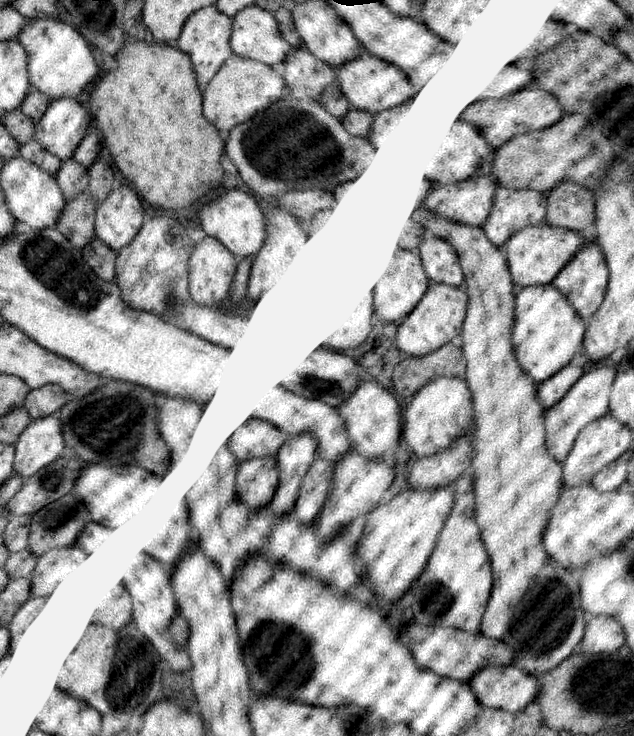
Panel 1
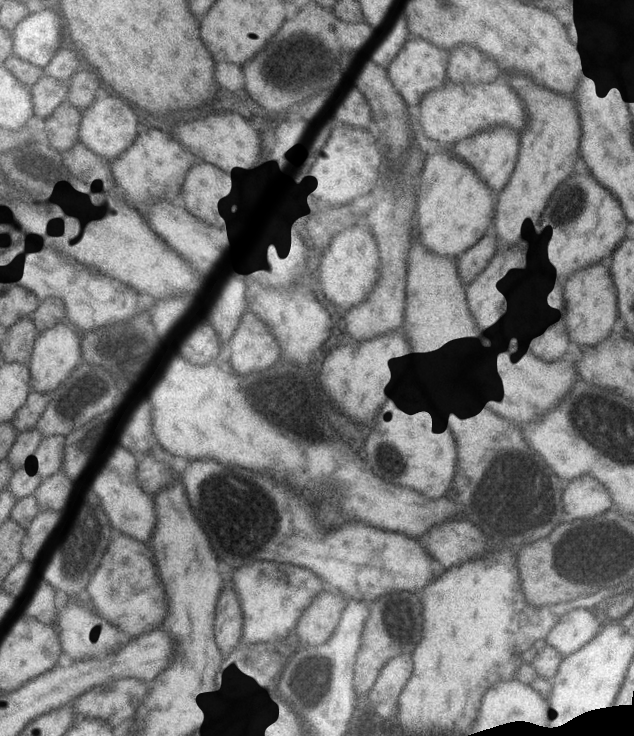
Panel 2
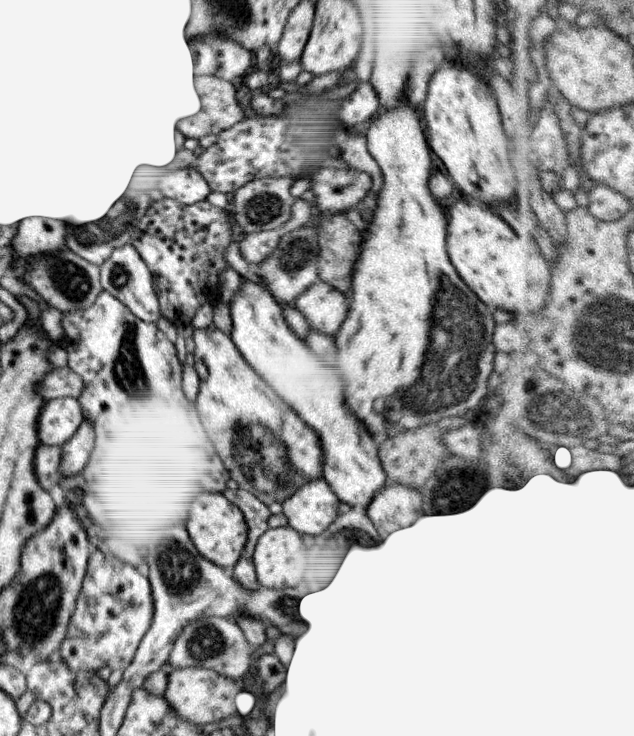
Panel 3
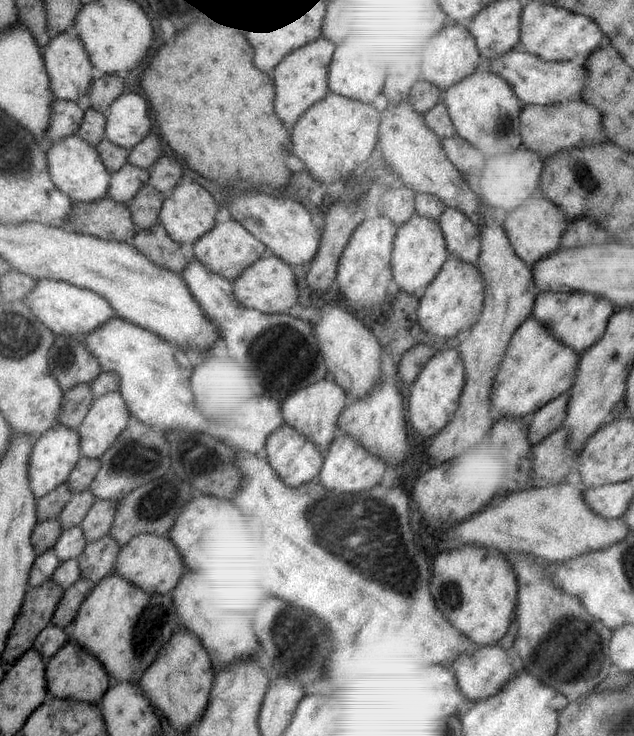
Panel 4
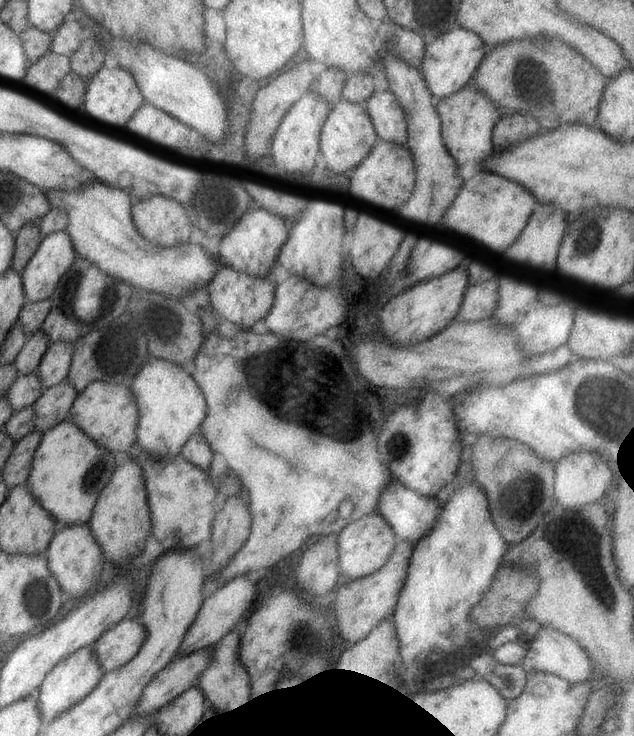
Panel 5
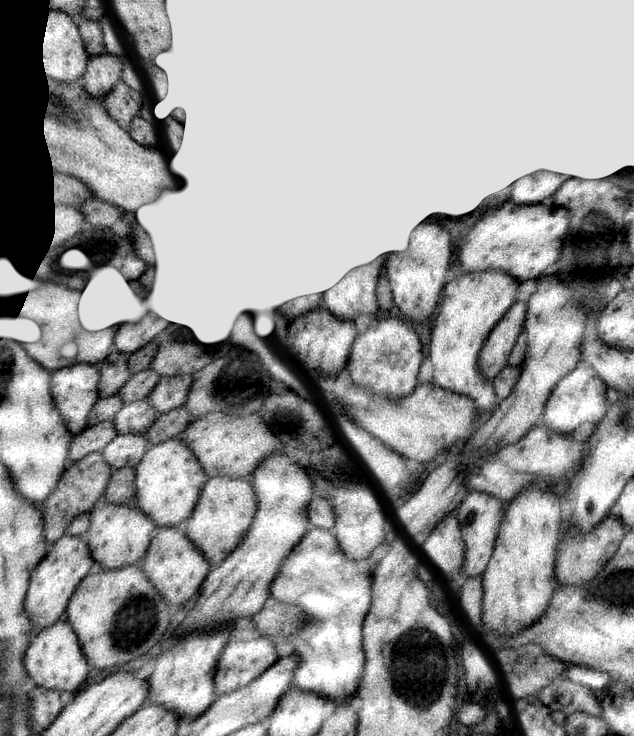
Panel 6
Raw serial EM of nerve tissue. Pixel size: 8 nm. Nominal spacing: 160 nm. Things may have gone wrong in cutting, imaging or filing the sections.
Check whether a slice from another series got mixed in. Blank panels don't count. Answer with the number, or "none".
3

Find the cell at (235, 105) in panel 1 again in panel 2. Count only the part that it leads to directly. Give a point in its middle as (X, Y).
(239, 26)

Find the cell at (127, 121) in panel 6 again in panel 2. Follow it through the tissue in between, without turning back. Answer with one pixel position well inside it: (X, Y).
(49, 93)

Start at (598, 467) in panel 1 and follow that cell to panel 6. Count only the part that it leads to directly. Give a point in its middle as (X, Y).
(630, 322)

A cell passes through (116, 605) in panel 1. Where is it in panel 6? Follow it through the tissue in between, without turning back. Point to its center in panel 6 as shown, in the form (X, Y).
(229, 444)

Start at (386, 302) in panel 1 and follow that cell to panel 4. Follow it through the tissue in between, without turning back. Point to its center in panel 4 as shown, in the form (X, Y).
(421, 255)

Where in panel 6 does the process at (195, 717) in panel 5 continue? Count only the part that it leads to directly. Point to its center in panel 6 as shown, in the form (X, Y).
(298, 717)

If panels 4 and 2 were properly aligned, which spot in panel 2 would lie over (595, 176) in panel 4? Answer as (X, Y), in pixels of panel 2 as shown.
(473, 19)

